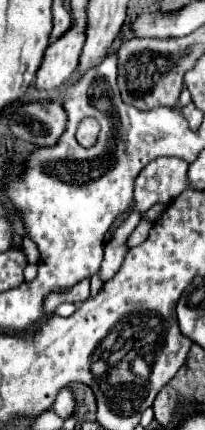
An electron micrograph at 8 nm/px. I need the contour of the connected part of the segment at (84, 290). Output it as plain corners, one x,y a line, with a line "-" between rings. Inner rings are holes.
90,279
78,281
78,285
72,285
66,289
66,293
52,293
46,299
46,313
54,311
54,301
56,303
82,303
90,297

